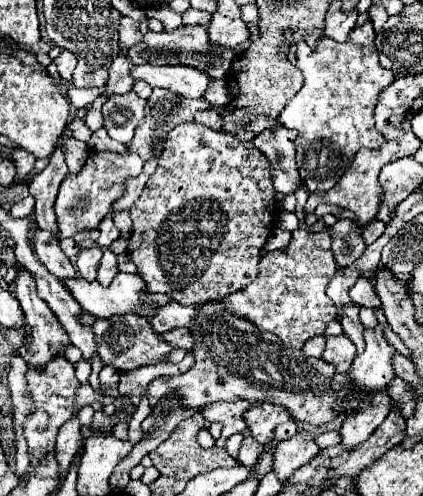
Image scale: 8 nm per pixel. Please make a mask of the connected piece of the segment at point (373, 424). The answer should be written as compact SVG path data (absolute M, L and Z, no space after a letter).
M385 393L373 395L373 405L361 405L359 413L351 413L341 427L341 445L351 451L359 443L367 441L369 435L385 421L389 415L389 397Z

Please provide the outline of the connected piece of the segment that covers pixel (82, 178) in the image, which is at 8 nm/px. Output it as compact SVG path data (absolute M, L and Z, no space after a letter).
M89 153L85 165L77 175L67 175L61 183L55 215L59 223L59 239L75 237L81 231L93 231L111 213L113 203L125 193L125 181L137 177L143 169L143 159L137 153Z

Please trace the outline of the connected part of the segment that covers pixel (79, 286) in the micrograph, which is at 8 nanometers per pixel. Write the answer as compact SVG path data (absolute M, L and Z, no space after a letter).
M117 273L115 281L111 281L109 287L103 287L99 281L85 281L83 277L73 277L73 279L63 279L63 285L65 289L79 301L79 305L95 315L97 319L107 319L107 317L113 317L113 315L125 315L125 313L147 313L147 315L153 315L157 311L157 307L149 307L145 303L139 301L141 295L147 295L145 293L145 283L141 281L139 275L129 275L129 273Z

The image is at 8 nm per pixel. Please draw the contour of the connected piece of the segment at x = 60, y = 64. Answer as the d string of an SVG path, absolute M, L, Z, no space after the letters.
M63 51L53 63L57 65L57 71L59 71L61 79L63 81L71 81L73 71L75 71L75 65L77 65L77 57L73 53L69 53L69 51Z

